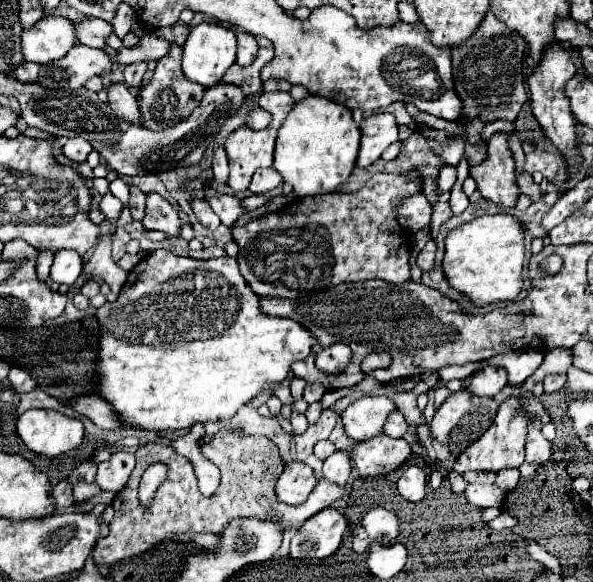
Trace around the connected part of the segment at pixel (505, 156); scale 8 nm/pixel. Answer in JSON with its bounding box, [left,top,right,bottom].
[471,133,521,207]

